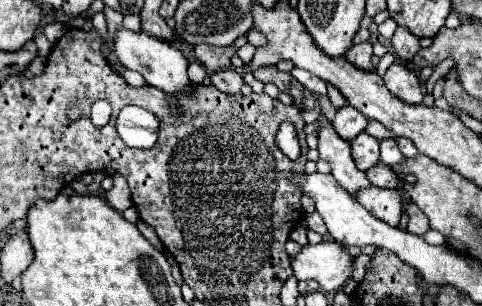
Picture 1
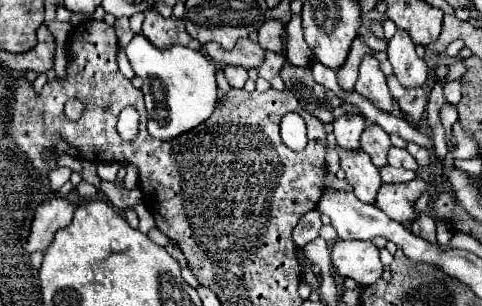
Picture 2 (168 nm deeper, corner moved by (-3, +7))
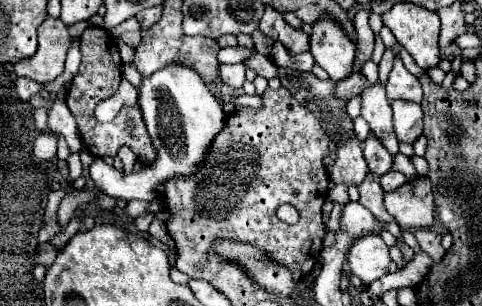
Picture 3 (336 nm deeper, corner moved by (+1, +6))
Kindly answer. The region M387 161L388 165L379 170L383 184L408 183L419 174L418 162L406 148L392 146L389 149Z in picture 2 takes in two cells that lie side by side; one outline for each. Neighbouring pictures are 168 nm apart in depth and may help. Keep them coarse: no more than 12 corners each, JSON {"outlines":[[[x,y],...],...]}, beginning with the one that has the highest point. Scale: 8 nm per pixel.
{"outlines":[[[399,147],[389,149],[388,165],[418,172],[418,162]],[[386,165],[379,170],[383,184],[408,183],[419,174]]]}

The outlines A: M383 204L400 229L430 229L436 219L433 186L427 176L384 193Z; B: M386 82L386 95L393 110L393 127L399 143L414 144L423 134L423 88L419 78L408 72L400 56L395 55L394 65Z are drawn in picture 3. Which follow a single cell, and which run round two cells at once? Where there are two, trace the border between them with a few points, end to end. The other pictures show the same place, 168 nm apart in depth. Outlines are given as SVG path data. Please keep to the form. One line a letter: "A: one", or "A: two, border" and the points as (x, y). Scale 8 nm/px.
A: one
B: two, border (390, 101), (392, 99), (405, 99), (420, 103)

